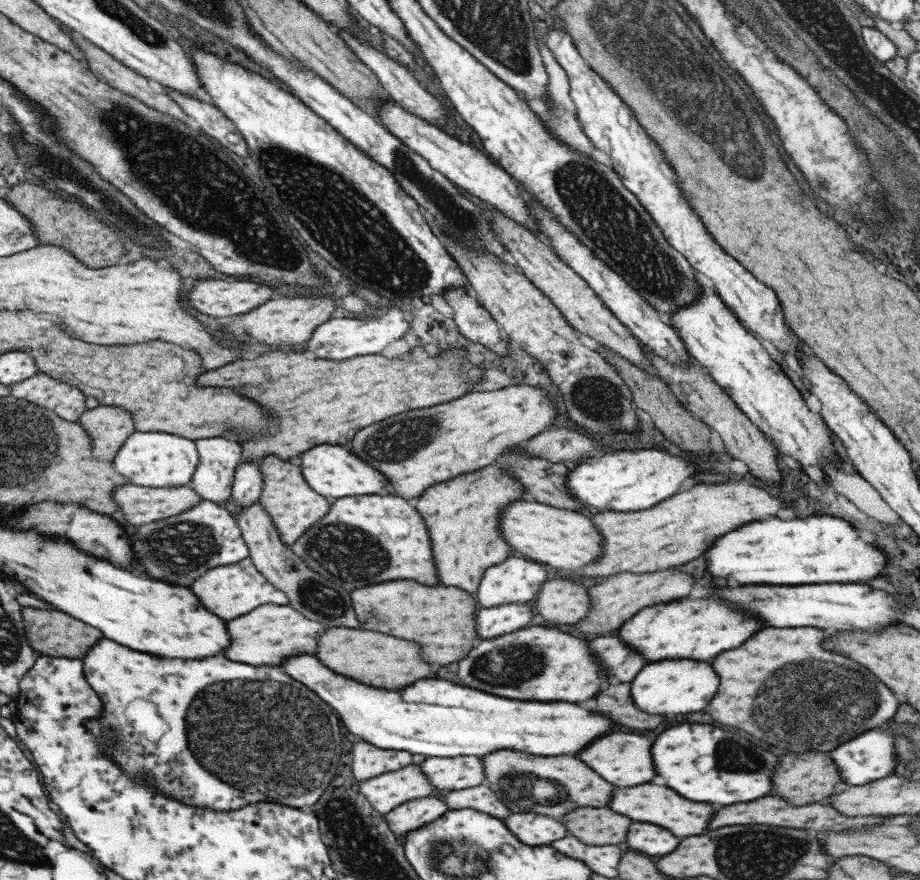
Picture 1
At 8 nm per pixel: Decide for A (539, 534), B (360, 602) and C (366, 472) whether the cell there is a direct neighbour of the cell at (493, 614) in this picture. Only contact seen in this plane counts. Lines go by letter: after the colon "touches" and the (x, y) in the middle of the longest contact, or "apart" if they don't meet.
A: apart
B: touches (474, 622)
C: apart

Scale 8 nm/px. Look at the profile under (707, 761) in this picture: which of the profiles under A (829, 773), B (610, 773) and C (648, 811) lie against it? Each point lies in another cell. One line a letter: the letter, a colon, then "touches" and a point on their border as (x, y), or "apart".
A: touches (771, 775)
B: touches (652, 760)
C: touches (685, 797)

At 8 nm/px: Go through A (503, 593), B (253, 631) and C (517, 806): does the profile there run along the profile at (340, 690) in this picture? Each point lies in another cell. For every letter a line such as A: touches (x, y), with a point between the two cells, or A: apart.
A: apart
B: touches (293, 655)
C: touches (527, 753)

